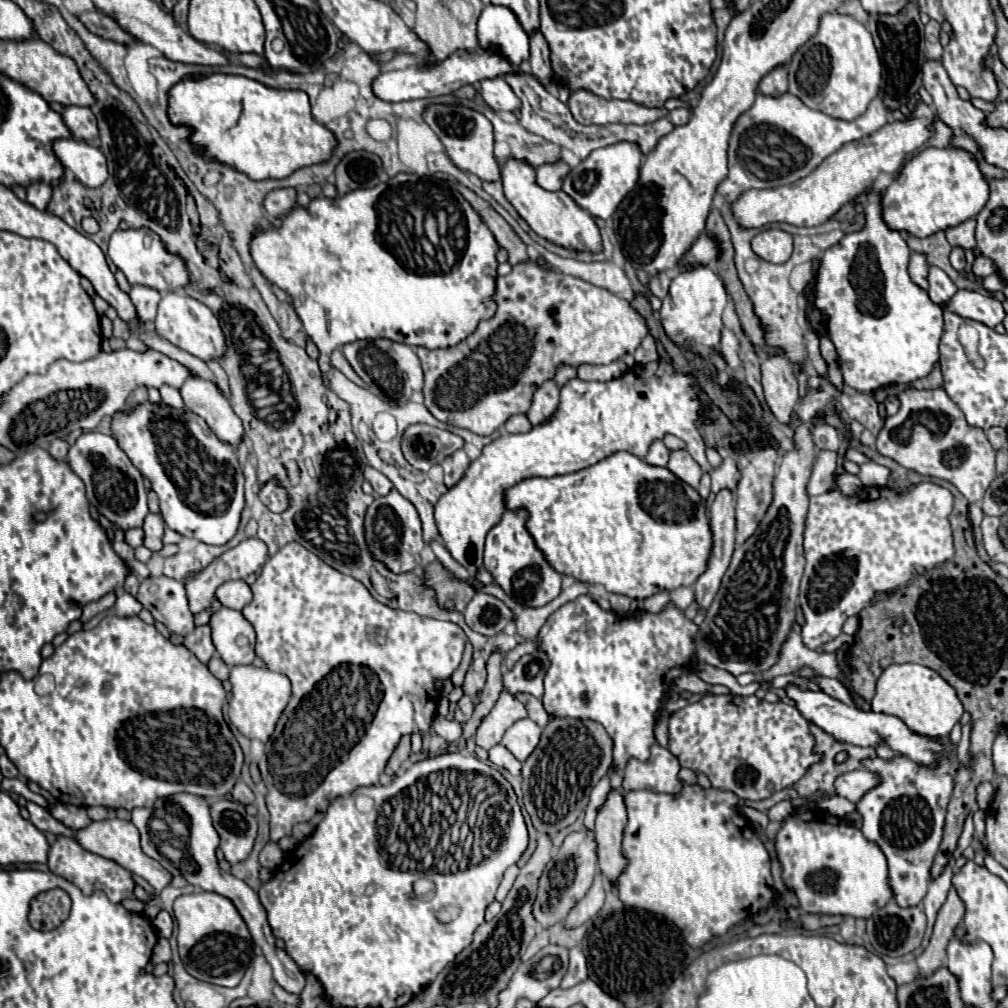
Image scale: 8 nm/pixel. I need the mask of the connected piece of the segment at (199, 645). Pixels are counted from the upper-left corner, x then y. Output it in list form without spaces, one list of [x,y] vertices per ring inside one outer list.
[[[209,625],[195,627],[195,631],[185,637],[183,645],[185,645],[191,653],[195,653],[195,657],[197,657],[201,663],[209,663],[209,659],[211,659],[213,653],[215,653],[215,647],[213,647],[213,643],[211,643],[211,627],[209,627]]]

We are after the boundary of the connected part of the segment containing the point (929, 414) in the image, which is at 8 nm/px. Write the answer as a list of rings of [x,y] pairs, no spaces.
[[[943,387],[939,389],[929,389],[929,391],[919,391],[919,389],[907,389],[901,393],[901,407],[895,415],[885,417],[885,423],[877,435],[877,451],[883,457],[895,459],[899,465],[913,469],[921,475],[931,475],[939,477],[945,481],[951,481],[959,493],[969,501],[969,503],[979,503],[985,495],[985,489],[989,483],[997,477],[995,473],[995,449],[991,447],[987,435],[979,427],[971,427],[965,421],[965,415],[961,409],[951,401],[951,397],[945,393]]]

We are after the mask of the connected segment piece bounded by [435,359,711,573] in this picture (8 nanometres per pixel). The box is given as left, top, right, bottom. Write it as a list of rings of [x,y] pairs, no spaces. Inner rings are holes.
[[[653,361],[647,365],[633,365],[625,375],[607,381],[607,383],[589,383],[581,379],[571,379],[561,387],[561,401],[555,413],[541,425],[535,425],[529,433],[507,433],[491,441],[479,459],[471,463],[465,477],[449,489],[439,503],[435,505],[435,521],[439,527],[439,533],[443,541],[447,543],[449,553],[465,565],[471,573],[475,573],[477,565],[483,565],[483,543],[485,535],[501,515],[505,513],[505,491],[519,481],[527,477],[555,477],[555,475],[567,475],[579,469],[585,469],[589,465],[595,465],[597,461],[617,453],[617,451],[629,451],[637,457],[645,457],[649,445],[655,439],[663,439],[665,433],[673,433],[679,439],[685,441],[689,453],[693,459],[701,465],[703,471],[711,471],[711,465],[705,457],[705,443],[697,431],[697,417],[699,411],[705,407],[699,403],[699,387],[695,385],[693,375],[681,375],[675,373],[673,367],[665,361]]]

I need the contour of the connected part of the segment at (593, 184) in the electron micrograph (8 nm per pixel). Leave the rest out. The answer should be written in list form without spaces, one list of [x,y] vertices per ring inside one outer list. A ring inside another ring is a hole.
[[[621,141],[621,143],[607,145],[603,149],[595,149],[585,161],[581,161],[579,167],[569,171],[561,189],[569,193],[577,201],[579,207],[589,209],[593,217],[609,219],[619,207],[619,203],[623,201],[623,197],[635,187],[639,179],[641,157],[643,155],[637,143],[631,143],[631,141]]]

